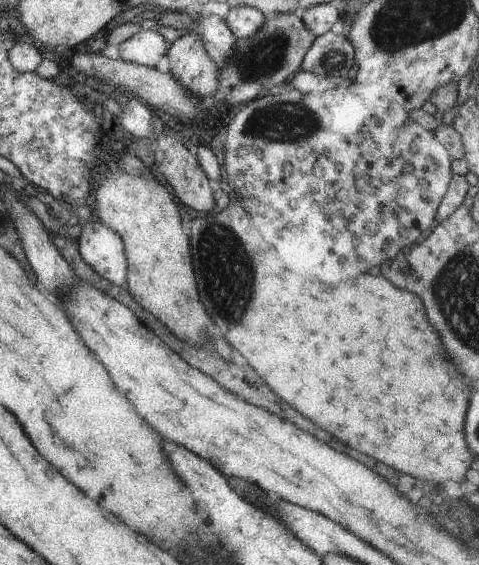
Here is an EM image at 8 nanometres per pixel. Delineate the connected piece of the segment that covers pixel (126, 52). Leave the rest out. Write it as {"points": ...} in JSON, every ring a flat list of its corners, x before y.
{"points":[[154,29,137,31,133,37,118,45,119,59,155,68,167,55,170,43]]}

